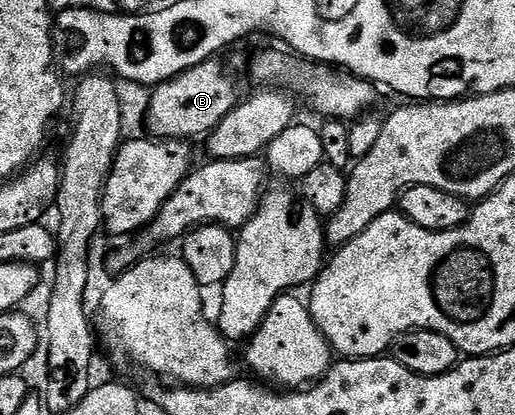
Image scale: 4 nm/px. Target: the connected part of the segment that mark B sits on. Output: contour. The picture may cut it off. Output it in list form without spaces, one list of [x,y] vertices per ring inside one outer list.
[[[218,59],[205,61],[173,77],[171,81],[153,86],[150,110],[146,113],[146,125],[150,128],[148,133],[151,138],[185,142],[189,142],[192,137],[205,138],[238,106],[238,85],[220,62]]]

